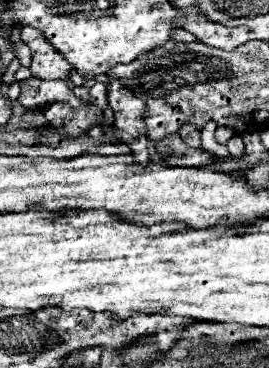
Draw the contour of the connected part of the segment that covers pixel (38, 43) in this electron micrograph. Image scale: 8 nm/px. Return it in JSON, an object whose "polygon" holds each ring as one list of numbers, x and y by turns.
{"polygon":[[34,27,22,29,22,41,32,49,32,65,30,71,38,79,68,79,72,67,66,59,48,45]]}

